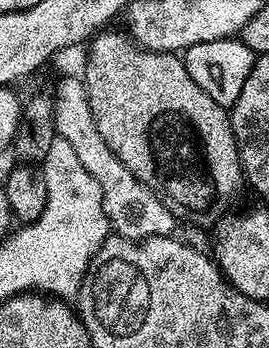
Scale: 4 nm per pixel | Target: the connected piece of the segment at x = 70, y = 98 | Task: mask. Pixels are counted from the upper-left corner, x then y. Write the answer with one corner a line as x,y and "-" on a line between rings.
82,78
61,80
59,88
53,91
53,98
56,136
73,145
81,165
85,165
85,169
89,169
90,175
93,176
93,181
101,185
103,208
114,234
136,241
171,235
177,226
175,215
169,213
169,209
165,209
165,205
155,196
153,189
137,181
137,177
133,177
133,173
129,173
129,169
121,165
117,153
113,153
113,149
105,145
105,137
97,133
97,121
93,121
93,109
89,109
89,97

